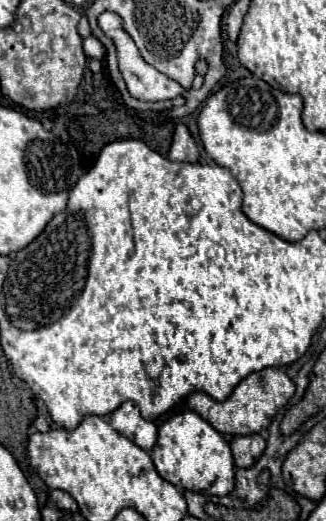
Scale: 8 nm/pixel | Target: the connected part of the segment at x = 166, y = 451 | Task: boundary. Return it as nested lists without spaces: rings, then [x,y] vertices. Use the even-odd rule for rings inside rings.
[[[183,411],[167,419],[159,427],[157,445],[151,449],[149,455],[153,459],[153,465],[157,467],[157,473],[179,489],[219,497],[233,491],[235,467],[229,443],[203,417],[193,411]]]

